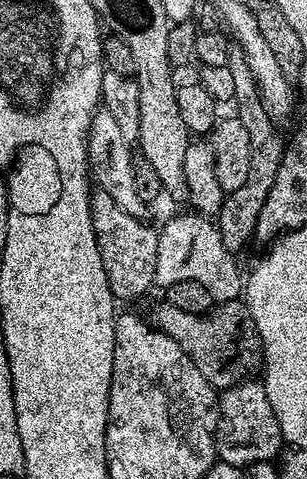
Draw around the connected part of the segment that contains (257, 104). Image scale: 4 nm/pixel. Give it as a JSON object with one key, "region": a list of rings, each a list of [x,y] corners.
{"region":[[[229,50],[227,67],[230,73],[234,75],[235,114],[246,125],[246,129],[250,133],[250,165],[247,170],[246,181],[239,186],[237,191],[225,194],[224,204],[220,214],[215,216],[214,226],[220,230],[222,245],[226,245],[226,249],[230,252],[240,253],[240,250],[248,242],[253,242],[259,213],[262,212],[262,205],[266,202],[267,194],[270,193],[270,189],[274,186],[279,163],[283,161],[285,155],[286,139],[283,139],[276,132],[277,124],[264,108],[256,88],[256,82],[250,73],[250,65],[246,65],[246,57],[240,50]]]}

